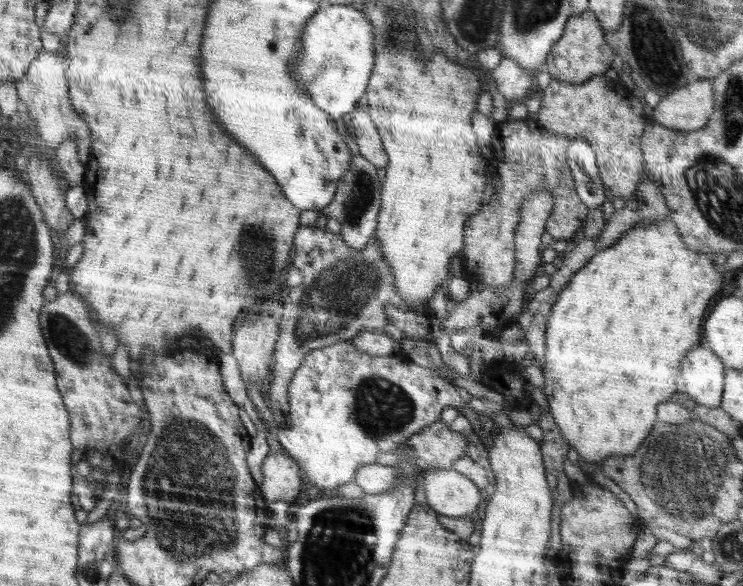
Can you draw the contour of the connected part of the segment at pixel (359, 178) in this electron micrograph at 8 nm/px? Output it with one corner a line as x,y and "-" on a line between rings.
352,155
346,174
337,182
337,189
332,200
328,205
320,208
323,216
335,218
340,222
342,242
352,250
364,250
366,244
372,240
372,233
377,228
382,186
382,181
377,176
377,169
363,156

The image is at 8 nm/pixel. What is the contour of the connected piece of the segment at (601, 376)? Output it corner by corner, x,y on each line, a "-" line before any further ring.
670,217
652,224
638,222
623,235
616,244
597,252
576,274
573,274
570,282
559,293
553,304
546,327
546,354
542,371
546,380
544,394
550,404
549,412
552,412
554,422
558,424
566,442
570,444
569,448
574,448
578,452
580,460
584,458
588,462
604,461
612,456
624,458
633,455
640,443
652,431
657,420
656,406
660,402
670,400
670,396
676,392
676,376
678,376
676,372
680,370
680,362
690,352
690,348
694,348
700,342
702,322
706,316
706,308
710,304
708,300
720,290
722,284
722,272
716,270
714,262
706,254
690,252
684,246
677,226

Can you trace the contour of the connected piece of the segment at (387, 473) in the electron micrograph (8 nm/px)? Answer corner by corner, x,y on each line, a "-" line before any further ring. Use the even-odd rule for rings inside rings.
374,463
362,465
356,469
353,481
368,494
385,493
398,481
398,471
394,466

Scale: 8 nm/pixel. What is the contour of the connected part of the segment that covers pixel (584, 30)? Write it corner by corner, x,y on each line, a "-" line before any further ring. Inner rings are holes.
589,9
568,17
564,34
552,45
552,48
546,55
545,68
554,79
571,85
581,85
592,77
602,75
617,62
615,52
605,41
604,29

